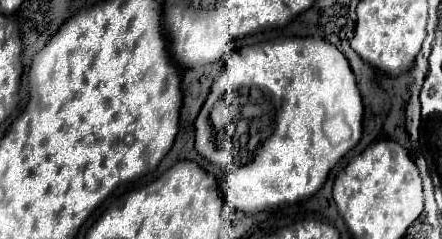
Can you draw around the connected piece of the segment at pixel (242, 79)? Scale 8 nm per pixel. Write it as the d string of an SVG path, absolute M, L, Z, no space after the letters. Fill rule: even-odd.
M289 37L269 40L261 43L253 44L253 46L245 46L241 50L233 50L225 56L225 68L221 70L221 74L217 76L217 80L211 86L211 94L207 96L197 120L195 120L195 150L207 158L209 162L223 166L229 170L229 178L223 182L223 194L227 204L233 210L245 212L245 214L255 214L255 212L263 212L267 208L273 208L277 204L293 204L299 202L303 198L309 198L313 194L317 194L321 190L321 186L325 184L329 170L361 140L361 120L363 120L363 102L361 102L361 94L355 82L355 74L345 58L345 54L341 54L333 44L329 44L326 40L319 37ZM279 82L285 84L285 96L281 96L281 106L279 106ZM235 104L241 106L241 118L249 120L249 132L247 132L247 140L241 144L241 150L237 150L237 128L235 128Z

